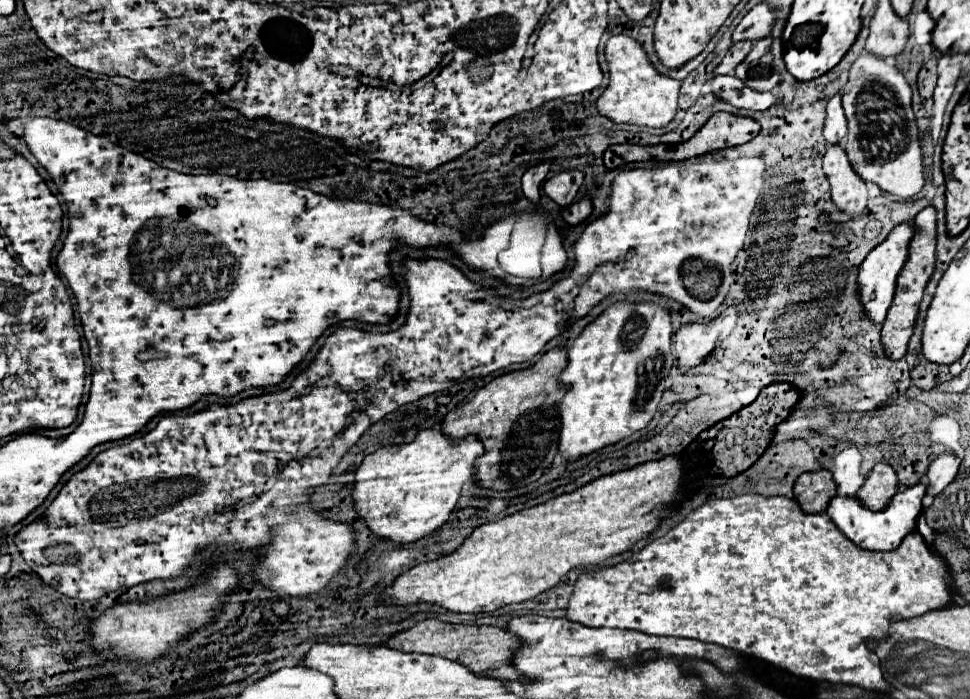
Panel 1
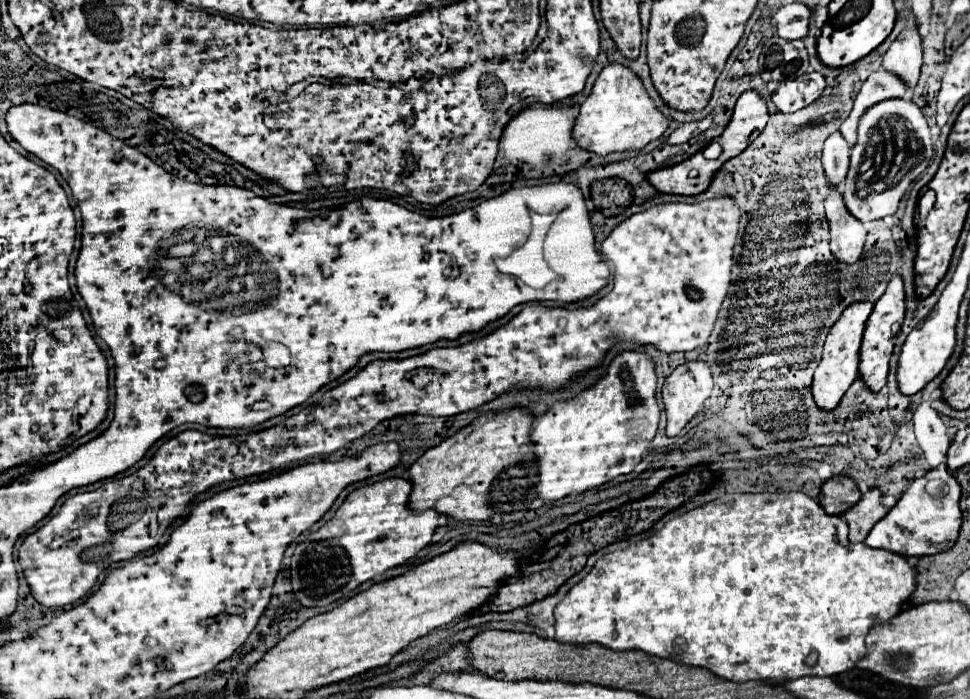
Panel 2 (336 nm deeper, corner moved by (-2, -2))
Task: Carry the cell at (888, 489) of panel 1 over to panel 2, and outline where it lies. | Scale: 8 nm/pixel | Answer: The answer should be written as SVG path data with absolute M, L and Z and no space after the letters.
M872 487L862 495L862 499L856 505L852 505L844 513L844 519L850 525L850 541L854 543L864 541L870 529L876 525L876 521L880 521L888 513L888 509L882 505L880 499L882 499L880 489Z

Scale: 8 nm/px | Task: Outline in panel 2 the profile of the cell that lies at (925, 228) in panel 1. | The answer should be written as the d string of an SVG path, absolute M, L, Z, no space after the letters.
M894 275L886 287L886 293L876 301L874 311L868 319L866 331L864 331L864 341L862 341L862 349L860 349L860 377L864 379L864 383L874 389L880 391L886 385L886 377L888 377L888 361L892 357L894 351L894 341L896 335L900 331L900 325L904 321L904 313L906 313L906 295L904 295L904 281L900 275Z

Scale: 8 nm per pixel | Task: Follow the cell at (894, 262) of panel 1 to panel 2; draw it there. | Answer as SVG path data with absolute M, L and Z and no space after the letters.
M858 301L854 305L848 305L840 317L838 323L832 325L828 331L826 343L824 343L824 353L822 361L814 373L812 381L812 395L814 401L818 403L820 409L834 409L842 395L848 391L852 381L858 377L858 365L860 365L860 345L862 345L862 335L866 329L866 321L872 313L874 303L870 301Z

